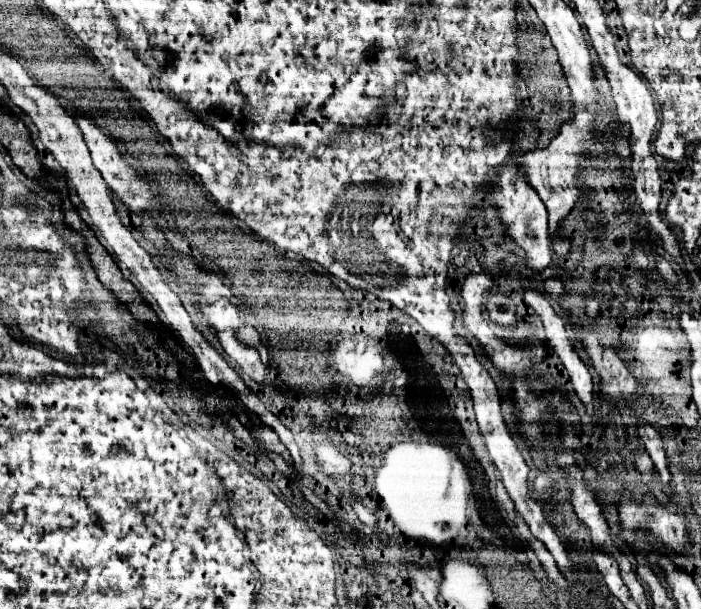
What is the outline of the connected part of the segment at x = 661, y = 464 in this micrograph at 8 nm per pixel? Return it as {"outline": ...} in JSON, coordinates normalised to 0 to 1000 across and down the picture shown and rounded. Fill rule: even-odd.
{"outline":[[[922,698],[922,701],[913,708],[913,714],[916,714],[916,724],[919,724],[919,731],[922,731],[924,747],[930,750],[936,770],[942,773],[942,790],[947,793],[947,806],[956,806],[956,800],[953,800],[956,777],[953,777],[953,770],[950,770],[950,747],[947,747],[944,724],[942,724],[939,711],[936,711],[927,698]]]}

